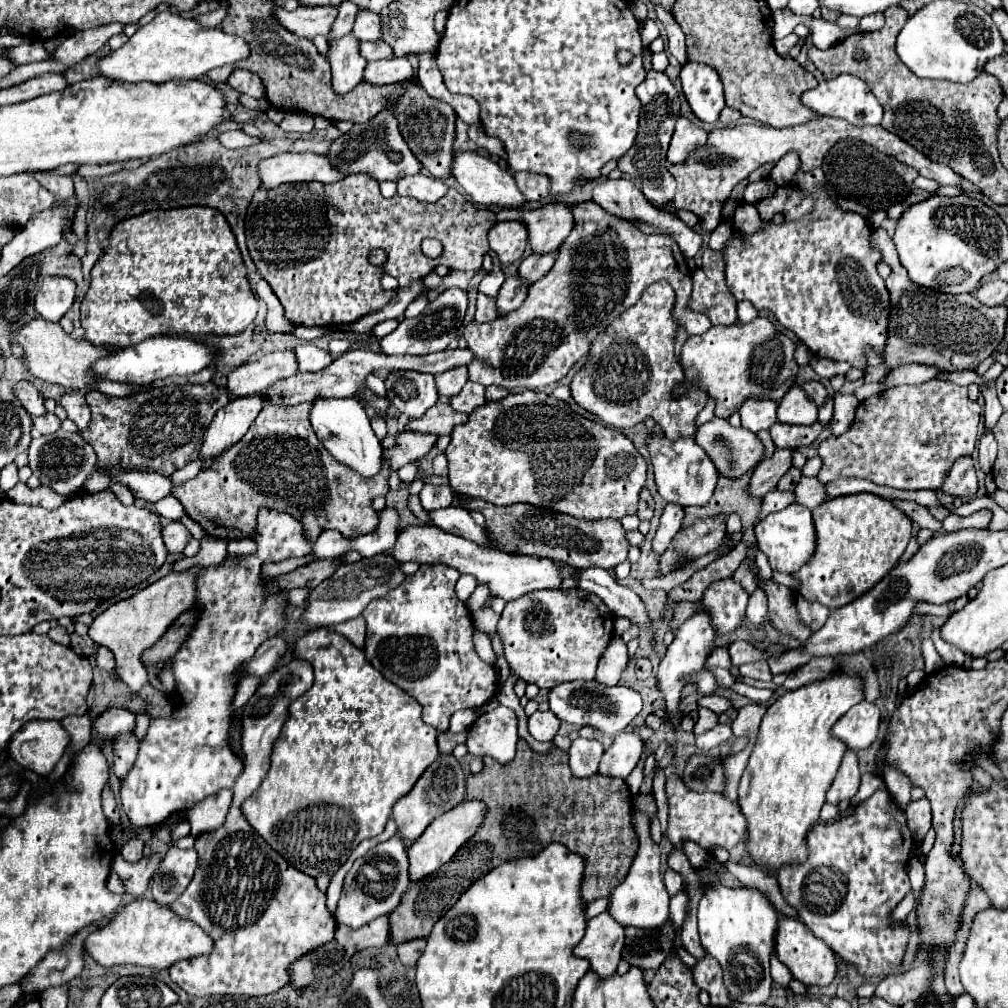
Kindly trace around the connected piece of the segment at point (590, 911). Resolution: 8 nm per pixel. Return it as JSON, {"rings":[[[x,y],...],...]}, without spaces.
{"rings":[[[608,897],[594,899],[592,903],[588,903],[588,905],[586,905],[586,917],[588,917],[588,919],[592,919],[592,917],[600,915],[602,911],[606,911],[606,909],[608,909],[608,905],[610,905],[610,899],[608,899]]]}

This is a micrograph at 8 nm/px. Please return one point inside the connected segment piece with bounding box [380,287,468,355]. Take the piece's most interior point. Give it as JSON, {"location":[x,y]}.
{"location":[438,324]}

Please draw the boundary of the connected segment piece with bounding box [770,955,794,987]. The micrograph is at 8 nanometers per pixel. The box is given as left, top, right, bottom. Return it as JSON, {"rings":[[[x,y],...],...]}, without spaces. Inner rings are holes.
{"rings":[[[772,955],[772,979],[774,979],[774,983],[776,985],[782,985],[782,987],[786,987],[794,977],[792,977],[792,973],[790,973],[790,969],[776,957],[776,955]]]}

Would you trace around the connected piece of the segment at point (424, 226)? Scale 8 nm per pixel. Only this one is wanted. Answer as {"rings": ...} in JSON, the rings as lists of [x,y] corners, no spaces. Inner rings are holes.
{"rings":[[[348,175],[338,183],[286,183],[276,189],[260,187],[246,213],[246,237],[252,261],[256,263],[262,279],[266,279],[284,307],[284,317],[296,325],[316,325],[332,327],[352,323],[364,315],[370,315],[384,307],[398,289],[410,285],[412,281],[424,279],[436,265],[446,265],[448,269],[478,271],[482,259],[488,253],[488,231],[496,223],[496,213],[488,207],[478,207],[468,201],[456,189],[436,203],[420,203],[410,197],[394,195],[384,199],[368,175]],[[424,239],[440,239],[444,253],[438,259],[430,259],[422,253],[420,243]],[[372,249],[384,249],[388,253],[388,263],[384,267],[374,267],[368,261]],[[388,273],[398,279],[398,289],[382,289],[380,279]]]}

